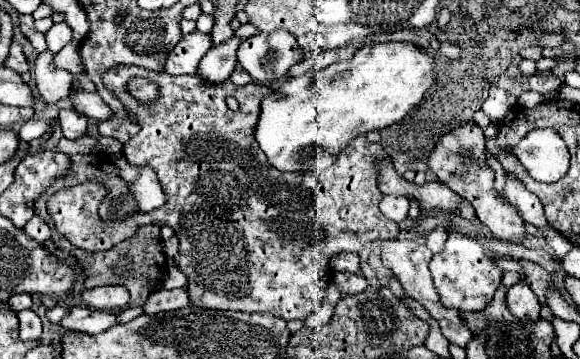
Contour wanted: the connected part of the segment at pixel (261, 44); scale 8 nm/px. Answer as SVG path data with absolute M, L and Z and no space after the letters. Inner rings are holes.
M288 31L258 33L240 43L236 59L254 83L270 83L286 77L288 69L302 61L302 49Z

